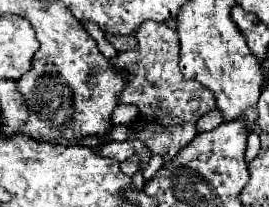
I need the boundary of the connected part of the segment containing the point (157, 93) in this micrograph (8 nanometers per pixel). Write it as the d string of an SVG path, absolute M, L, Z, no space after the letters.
M147 21L139 27L135 37L139 41L137 49L119 51L119 55L111 59L113 67L131 71L129 85L121 93L119 103L131 103L139 107L139 139L153 153L173 159L197 135L195 123L203 113L215 109L215 99L209 89L193 79L185 79L179 71L179 39L173 29L169 29L165 23Z

